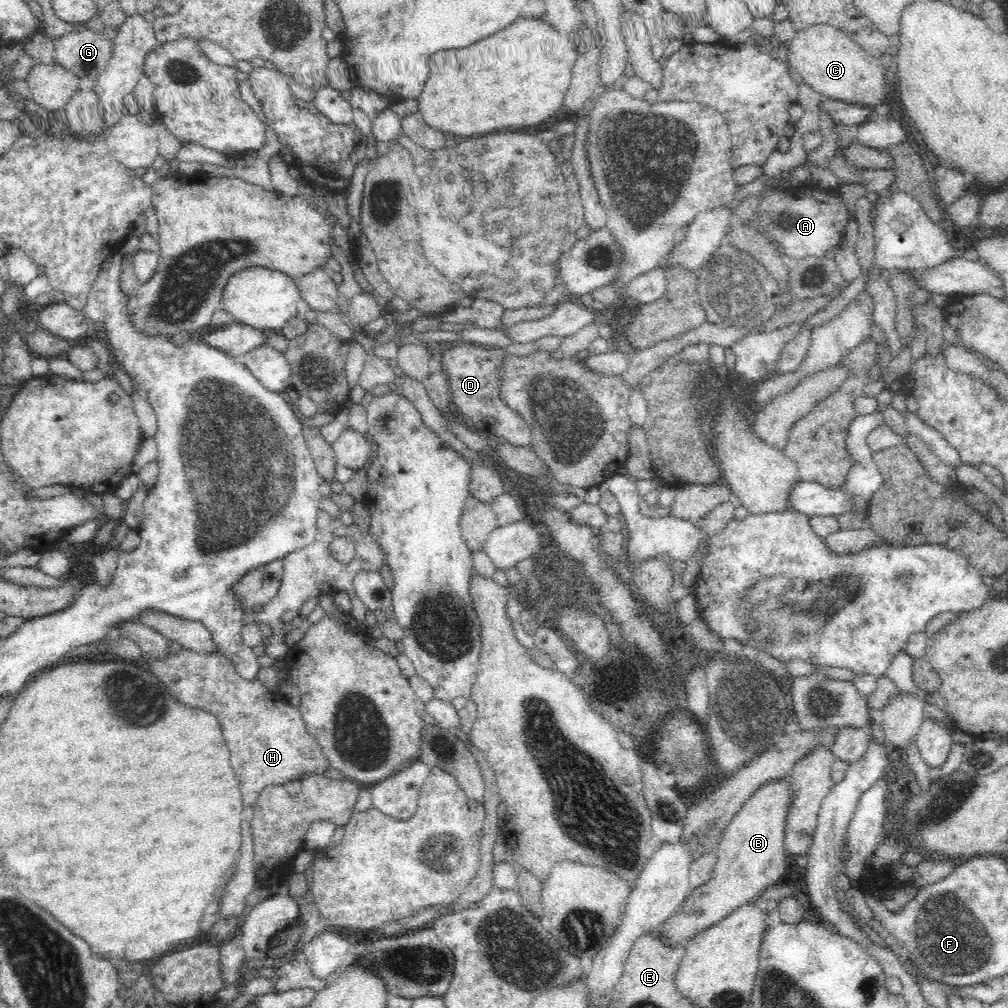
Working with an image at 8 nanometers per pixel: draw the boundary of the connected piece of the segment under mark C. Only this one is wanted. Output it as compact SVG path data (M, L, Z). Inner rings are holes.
M816 24L797 31L786 48L789 66L800 74L802 82L821 96L863 106L875 107L886 102L889 88L879 59L869 55L843 31L828 24Z

